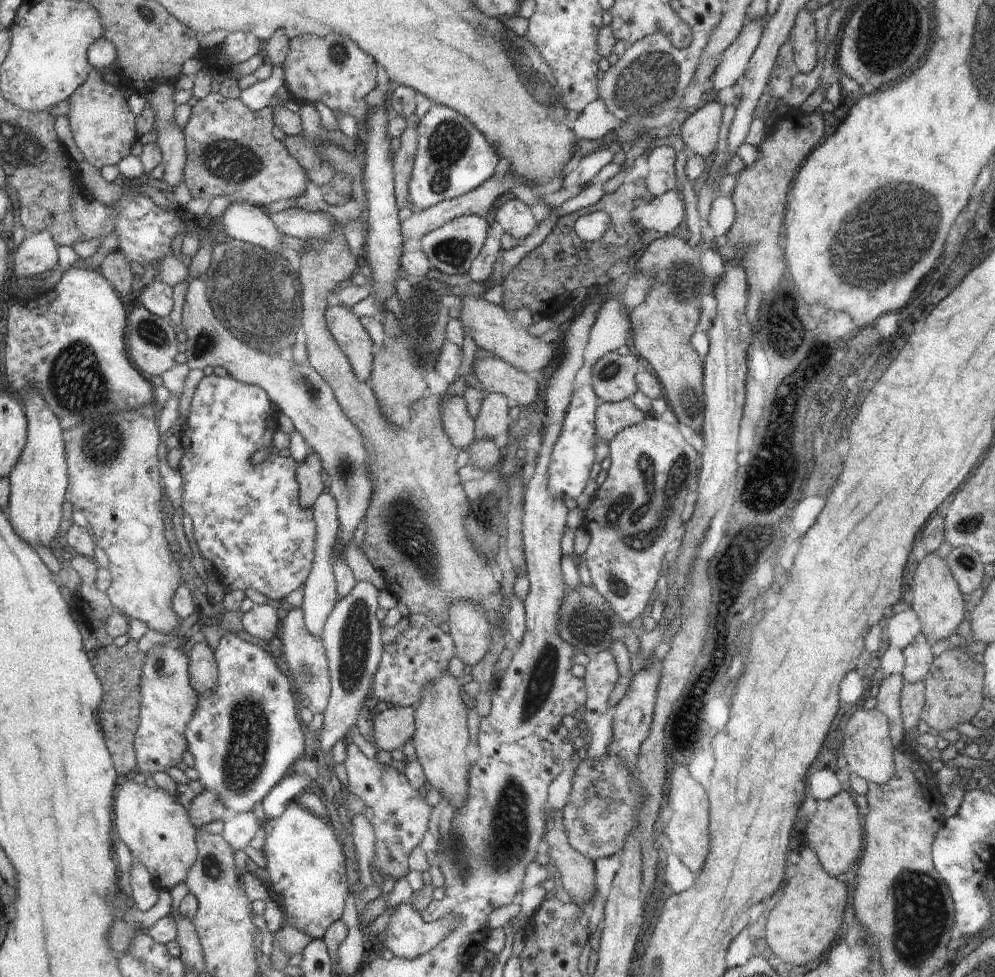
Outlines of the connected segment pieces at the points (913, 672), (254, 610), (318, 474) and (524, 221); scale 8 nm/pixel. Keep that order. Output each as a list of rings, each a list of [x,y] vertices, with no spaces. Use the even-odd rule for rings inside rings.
[[[919,633],[912,644],[901,650],[904,658],[904,669],[900,674],[906,683],[923,682],[929,674],[934,658],[929,644],[930,642]]]
[[[254,604],[248,612],[241,612],[244,631],[254,637],[271,640],[280,630],[280,620],[275,606]]]
[[[308,449],[308,457],[297,462],[296,482],[299,485],[298,504],[311,508],[324,490],[323,468],[319,456]]]
[[[518,199],[507,200],[494,207],[493,212],[493,217],[504,231],[518,240],[528,238],[538,226],[530,205]]]

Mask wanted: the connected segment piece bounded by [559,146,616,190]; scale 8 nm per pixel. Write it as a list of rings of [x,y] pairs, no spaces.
[[[599,147],[596,153],[582,157],[575,161],[563,176],[559,187],[568,190],[572,186],[584,188],[602,170],[605,165],[613,162],[616,149],[610,147]]]

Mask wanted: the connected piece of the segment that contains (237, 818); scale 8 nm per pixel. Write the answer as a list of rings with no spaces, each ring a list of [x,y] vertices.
[[[244,812],[235,814],[230,820],[224,823],[222,838],[226,840],[228,846],[234,850],[244,850],[249,846],[254,835],[260,830],[260,820],[254,816],[254,812]]]

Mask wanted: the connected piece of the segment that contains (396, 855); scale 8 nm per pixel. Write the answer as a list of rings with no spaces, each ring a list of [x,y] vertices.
[[[347,742],[346,755],[344,766],[348,774],[348,782],[350,783],[348,790],[364,802],[364,812],[362,812],[362,815],[369,820],[374,830],[375,851],[372,860],[369,862],[370,868],[378,870],[373,872],[379,872],[383,880],[386,880],[387,877],[392,877],[397,882],[401,877],[408,876],[410,872],[410,852],[420,846],[422,838],[429,832],[428,823],[433,811],[432,806],[428,804],[427,798],[422,798],[420,792],[410,786],[403,773],[390,765],[380,764],[374,758],[372,760],[366,758],[356,744]]]

